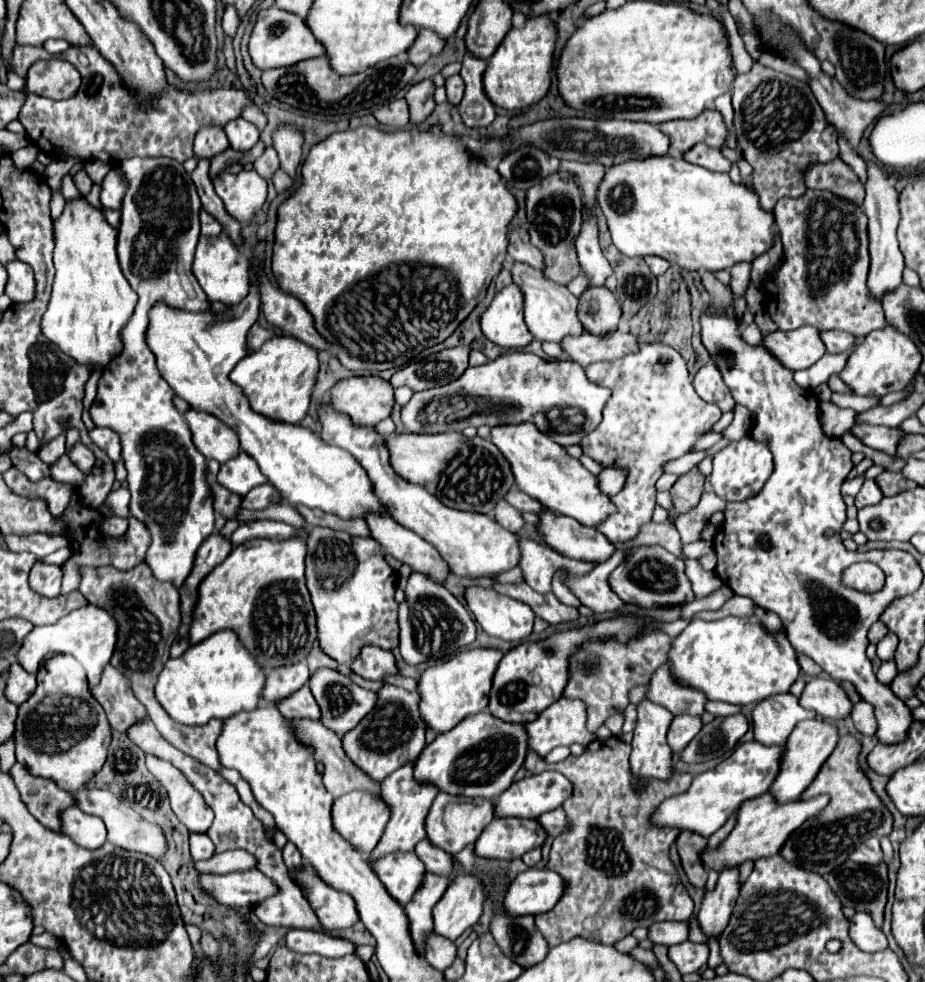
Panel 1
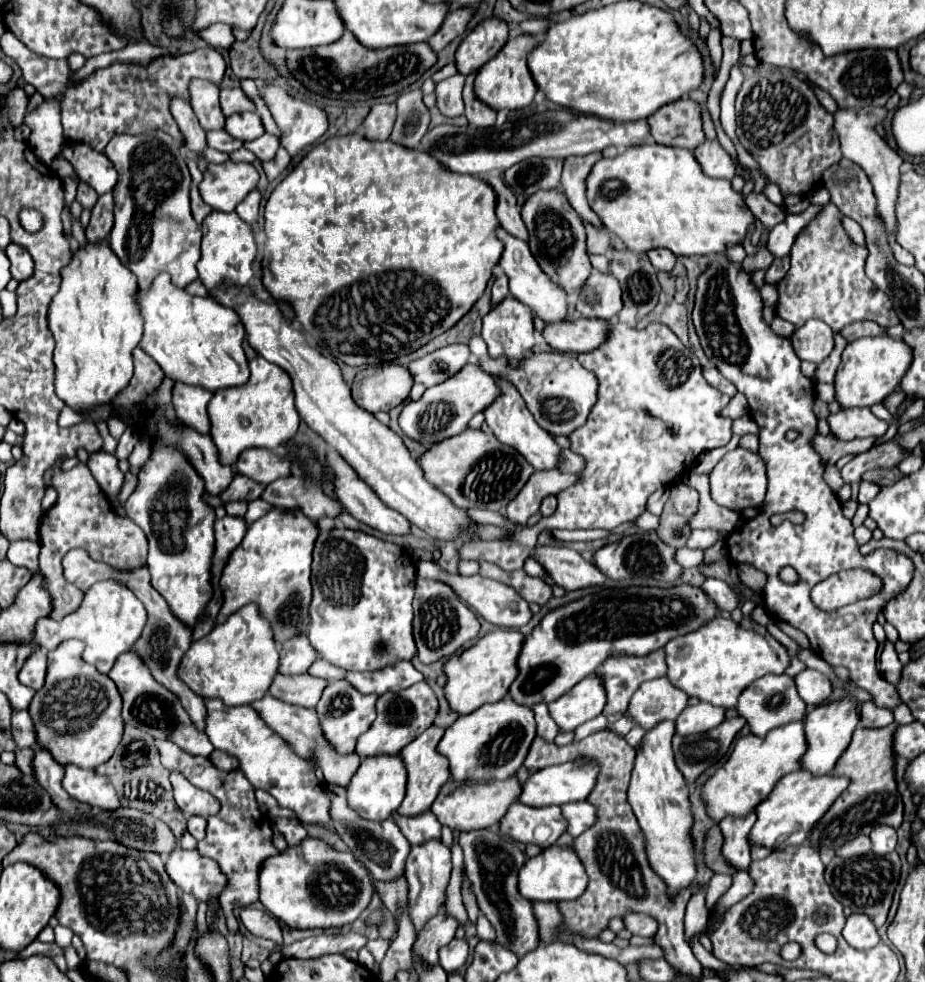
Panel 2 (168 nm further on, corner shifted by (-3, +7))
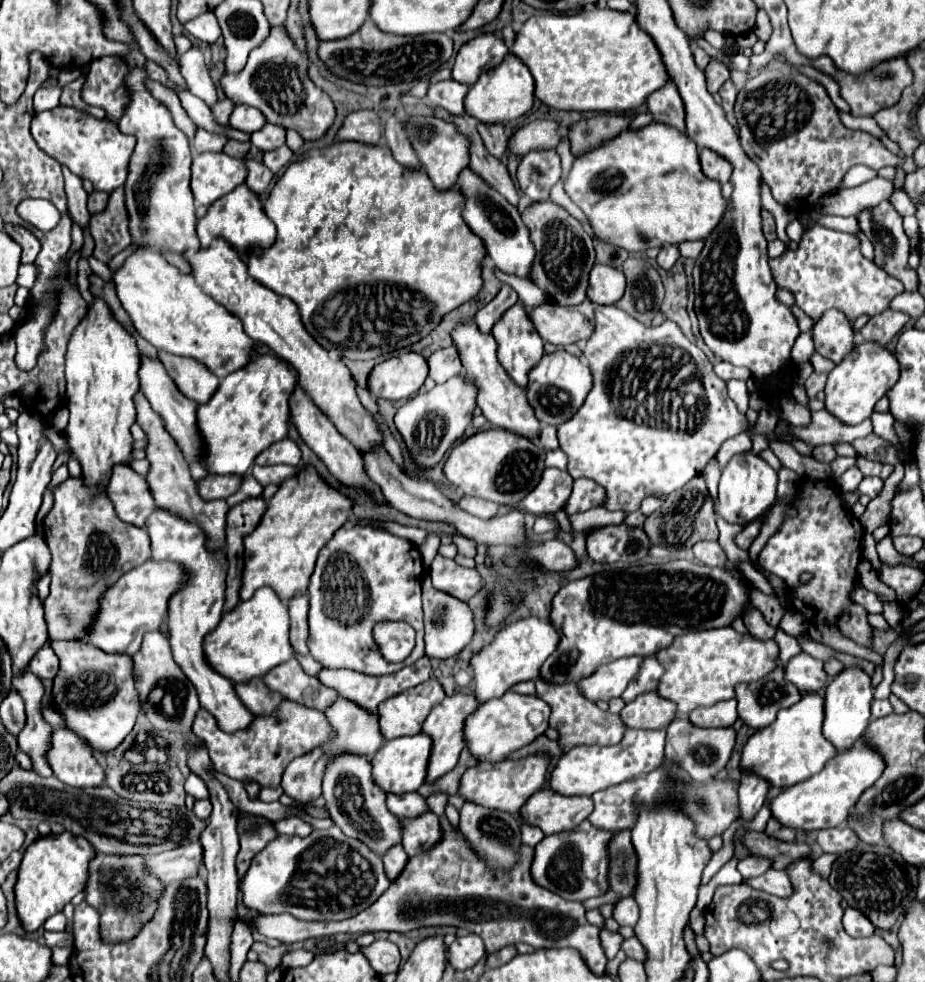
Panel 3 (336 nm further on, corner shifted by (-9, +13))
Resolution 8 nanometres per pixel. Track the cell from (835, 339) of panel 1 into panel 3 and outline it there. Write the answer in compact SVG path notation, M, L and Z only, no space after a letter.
M885 310L877 316L873 316L863 328L861 328L861 338L867 342L877 342L881 346L889 344L907 324L909 324L909 314L905 312L895 312L895 310Z

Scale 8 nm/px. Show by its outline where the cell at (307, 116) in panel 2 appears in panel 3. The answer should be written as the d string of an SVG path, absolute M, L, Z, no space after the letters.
M281 24L281 26L271 26L267 40L261 42L257 48L253 48L241 72L223 74L219 84L225 96L233 100L233 104L257 102L249 106L261 110L267 122L291 128L299 132L303 140L317 140L333 124L335 106L331 98L311 82L307 70L309 70L307 52L301 52L295 48L295 42L287 34L285 26Z

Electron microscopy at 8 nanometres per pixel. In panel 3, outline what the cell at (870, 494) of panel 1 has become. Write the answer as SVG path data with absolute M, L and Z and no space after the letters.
M863 478L861 484L857 486L861 494L867 494L869 498L875 498L883 490L883 480L881 478Z

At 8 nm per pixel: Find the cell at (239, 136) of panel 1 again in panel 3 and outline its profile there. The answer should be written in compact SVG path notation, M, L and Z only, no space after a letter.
M235 106L233 112L231 112L231 126L241 130L241 132L247 132L247 134L253 134L257 132L259 128L265 126L265 116L261 116L261 112L257 108L249 108L249 106Z

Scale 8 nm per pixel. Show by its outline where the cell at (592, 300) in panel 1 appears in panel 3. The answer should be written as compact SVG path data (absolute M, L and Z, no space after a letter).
M595 264L589 276L587 296L593 304L615 304L625 292L625 276L621 270Z

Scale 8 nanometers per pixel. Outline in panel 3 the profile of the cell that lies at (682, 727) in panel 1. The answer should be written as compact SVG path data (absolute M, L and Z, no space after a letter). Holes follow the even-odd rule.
M725 700L709 708L697 708L689 714L689 720L699 728L729 728L737 720L737 702ZM709 724L709 726L707 726Z

